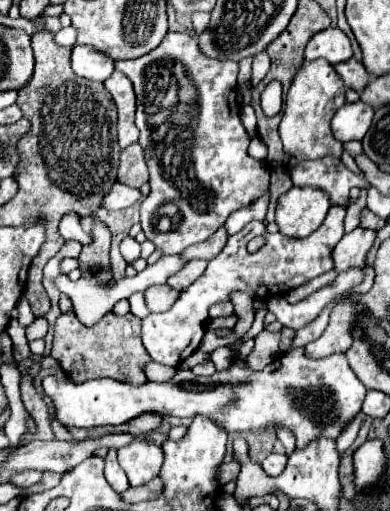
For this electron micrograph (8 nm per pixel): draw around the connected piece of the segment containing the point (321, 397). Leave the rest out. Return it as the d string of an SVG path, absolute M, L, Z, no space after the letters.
M303 348L279 354L265 370L255 372L255 370L245 370L243 360L233 362L233 366L225 372L215 372L213 376L195 376L189 370L177 372L171 380L167 382L153 382L147 380L141 386L133 386L127 382L119 382L113 378L97 378L97 380L87 380L81 384L71 382L69 378L63 378L57 382L55 376L43 378L42 387L45 394L51 398L53 408L55 408L55 418L65 426L65 428L93 428L93 426L109 426L109 424L123 424L127 420L133 420L145 412L155 412L161 416L195 416L195 414L207 414L215 418L221 426L225 426L227 432L245 432L245 430L255 430L255 432L265 432L273 430L279 424L287 426L293 430L297 438L297 448L307 446L313 438L337 438L339 432L345 428L345 424L361 412L361 404L365 400L367 388L359 382L351 366L347 364L345 354L333 354L329 358L321 360L311 360L303 356Z

